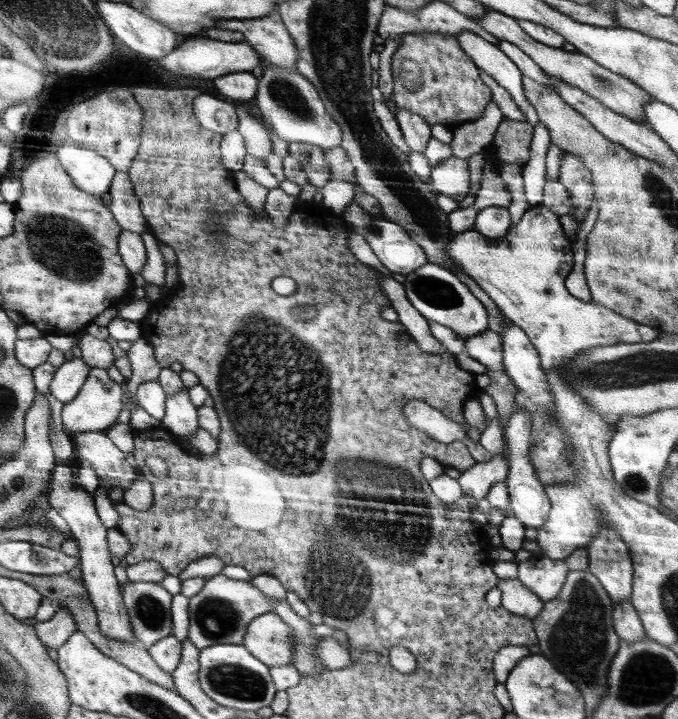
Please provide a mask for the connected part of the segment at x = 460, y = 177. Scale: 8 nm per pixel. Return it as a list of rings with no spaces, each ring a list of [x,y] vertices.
[[[452,156],[432,167],[429,182],[435,187],[436,193],[450,196],[460,203],[469,194],[469,169],[469,161]]]

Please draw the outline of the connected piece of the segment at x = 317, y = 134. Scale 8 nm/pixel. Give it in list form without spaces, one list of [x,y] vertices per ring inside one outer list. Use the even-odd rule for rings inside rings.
[[[274,65],[264,70],[253,104],[260,109],[261,117],[271,130],[286,142],[305,142],[323,149],[340,147],[343,142],[341,125],[326,110],[324,100],[312,82],[297,71],[290,72]]]

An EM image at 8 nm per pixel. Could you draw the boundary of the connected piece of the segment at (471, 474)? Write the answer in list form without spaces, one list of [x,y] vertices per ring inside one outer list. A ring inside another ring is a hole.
[[[508,455],[492,456],[489,462],[480,462],[462,471],[457,482],[464,494],[476,500],[484,499],[496,482],[508,477]]]

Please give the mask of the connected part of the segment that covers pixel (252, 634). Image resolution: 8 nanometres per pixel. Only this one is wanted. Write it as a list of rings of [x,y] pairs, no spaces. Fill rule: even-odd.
[[[267,612],[250,624],[241,642],[255,657],[270,666],[292,664],[293,629],[278,614]]]

